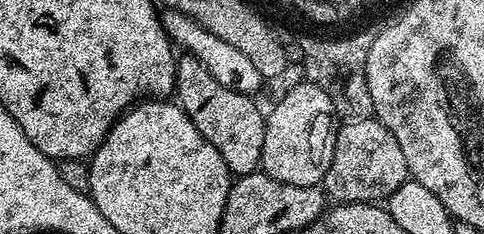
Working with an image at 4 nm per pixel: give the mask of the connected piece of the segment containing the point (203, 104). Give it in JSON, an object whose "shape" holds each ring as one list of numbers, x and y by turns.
{"shape":[[184,52,175,63,174,100,193,119,193,127,221,151,221,159,225,159,225,167,235,177,244,177,260,168,261,147,265,143,265,113,255,106,254,96,229,91,222,83,217,83,205,67,193,54]]}

